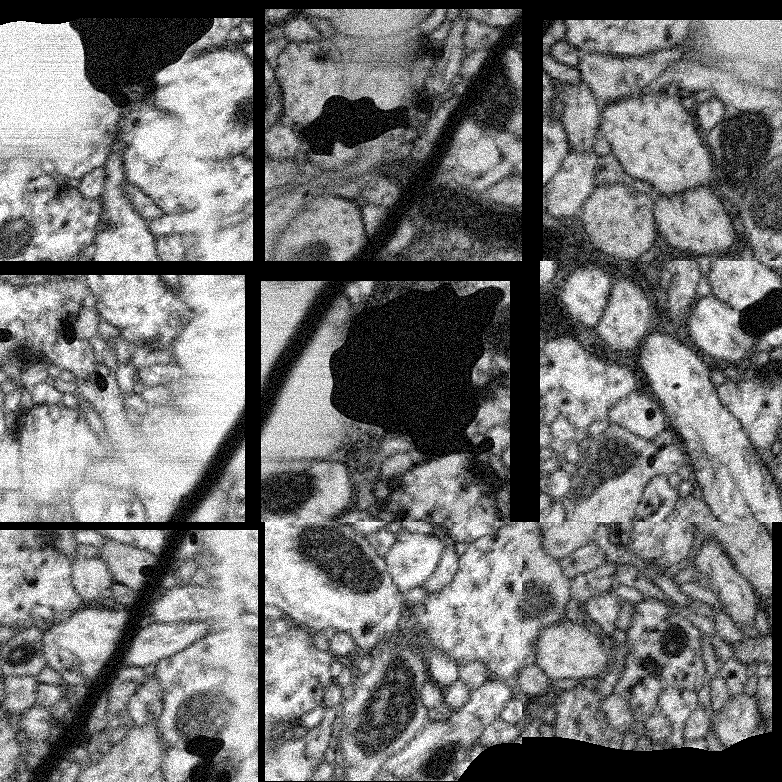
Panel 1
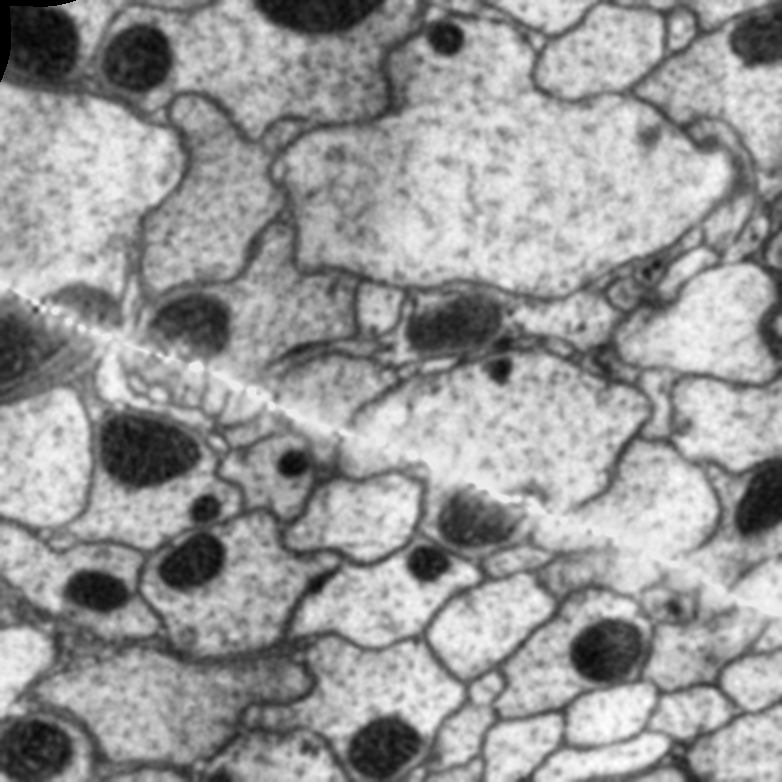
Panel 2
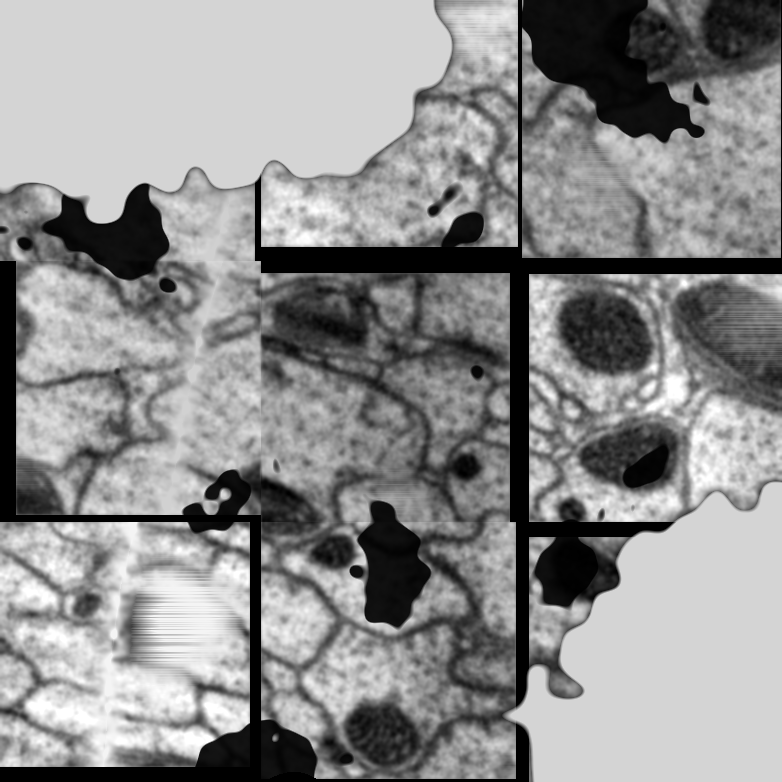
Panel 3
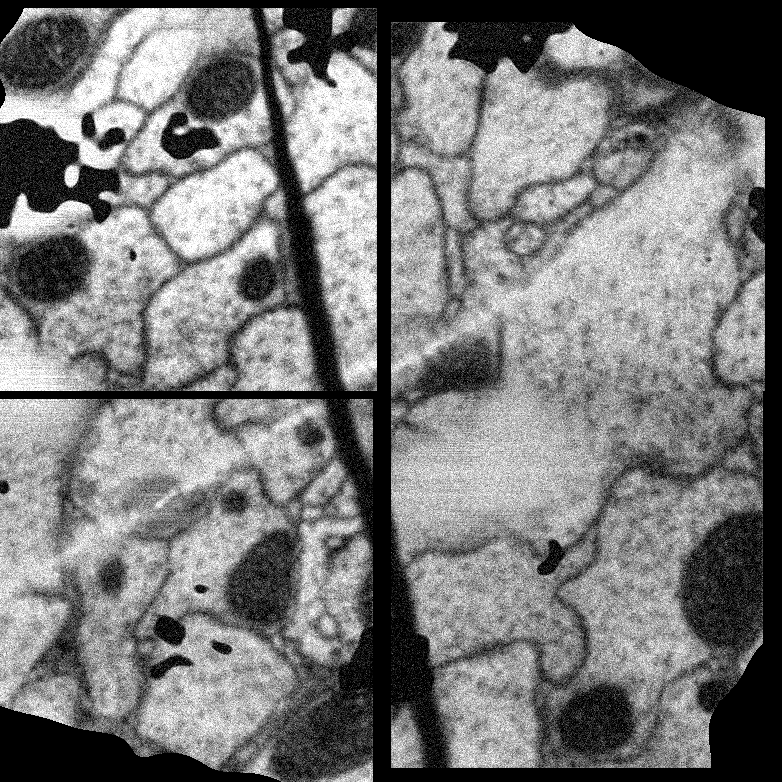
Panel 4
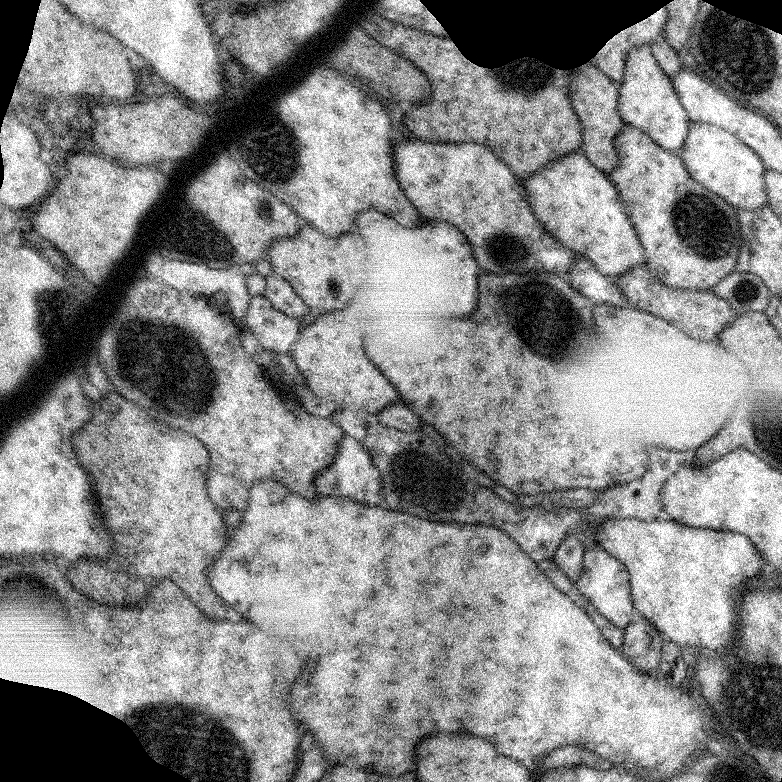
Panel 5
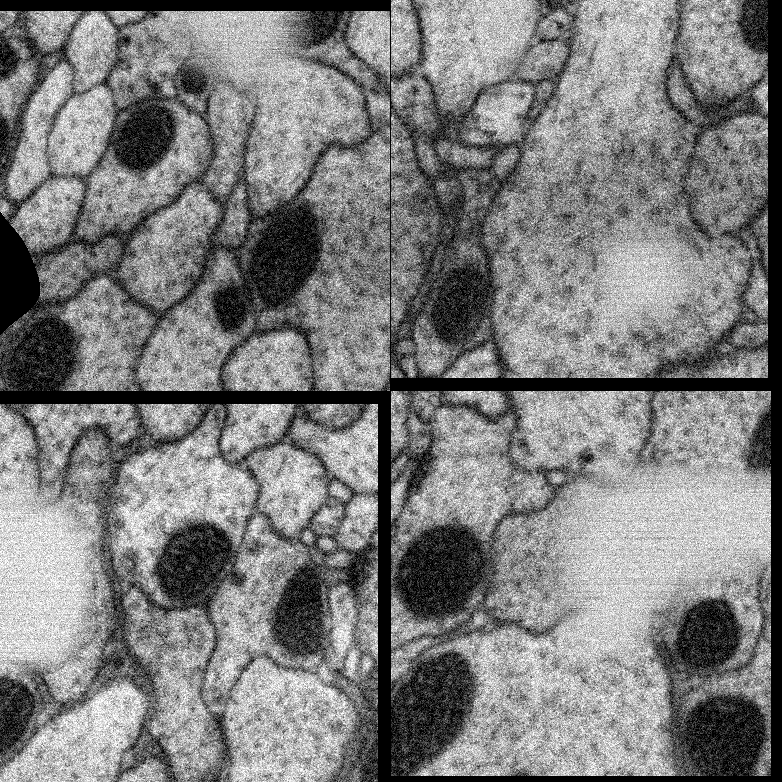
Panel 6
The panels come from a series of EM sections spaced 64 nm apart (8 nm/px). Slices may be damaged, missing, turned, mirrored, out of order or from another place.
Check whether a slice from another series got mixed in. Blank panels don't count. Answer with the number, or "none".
1

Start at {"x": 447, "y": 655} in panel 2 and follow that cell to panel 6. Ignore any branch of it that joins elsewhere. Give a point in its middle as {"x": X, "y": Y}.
{"x": 162, "y": 260}

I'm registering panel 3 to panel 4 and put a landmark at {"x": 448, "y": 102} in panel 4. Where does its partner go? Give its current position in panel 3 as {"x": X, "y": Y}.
{"x": 68, "y": 409}

